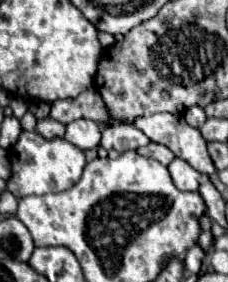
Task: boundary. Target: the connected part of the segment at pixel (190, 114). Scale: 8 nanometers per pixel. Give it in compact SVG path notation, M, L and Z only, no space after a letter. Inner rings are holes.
M191 107L191 109L187 109L187 113L183 115L185 117L185 121L189 123L189 125L193 125L193 127L201 127L203 123L205 123L205 111L201 109L201 107Z

